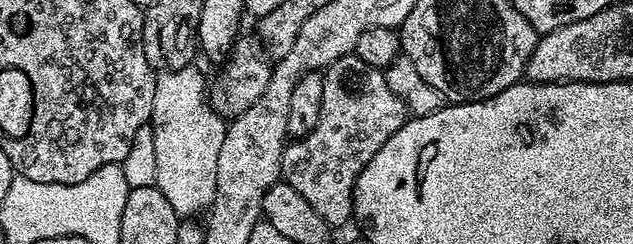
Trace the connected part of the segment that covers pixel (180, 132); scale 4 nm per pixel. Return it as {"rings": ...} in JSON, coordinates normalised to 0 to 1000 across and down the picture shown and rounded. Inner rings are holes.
{"rings":[[[305,258],[248,311],[237,484],[243,561],[245,766],[262,799],[269,848],[275,848],[286,898],[321,877],[333,844],[341,779],[344,635],[351,623],[357,525],[355,484],[335,451],[322,299],[313,270]]]}

